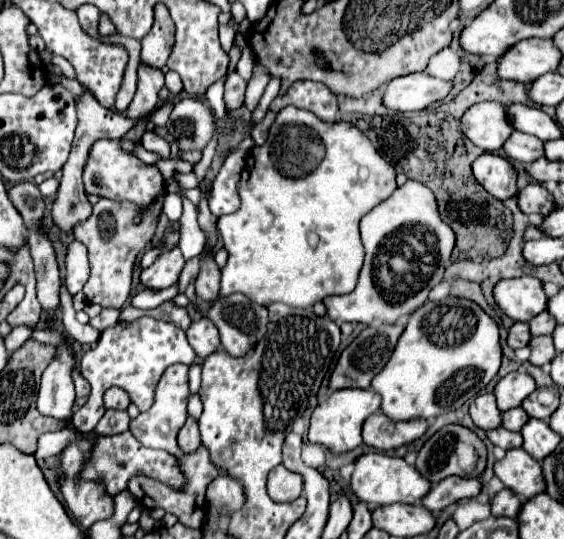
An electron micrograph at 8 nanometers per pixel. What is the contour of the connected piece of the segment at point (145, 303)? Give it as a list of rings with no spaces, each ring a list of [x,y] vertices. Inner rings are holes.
[[[173,284],[171,288],[161,290],[161,292],[143,290],[143,292],[139,292],[139,294],[135,294],[135,296],[133,296],[131,304],[133,304],[133,306],[137,306],[137,308],[147,308],[147,310],[151,310],[151,308],[157,308],[159,304],[163,304],[163,302],[171,300],[171,298],[177,294],[177,290],[179,290],[179,286],[177,286],[177,284]]]

